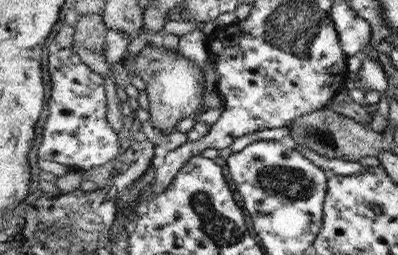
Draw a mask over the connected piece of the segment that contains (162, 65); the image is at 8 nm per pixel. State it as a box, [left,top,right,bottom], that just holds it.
[125,40,205,133]

